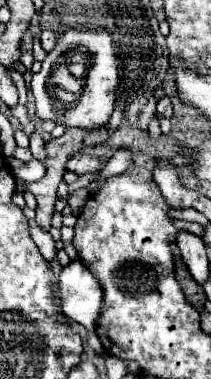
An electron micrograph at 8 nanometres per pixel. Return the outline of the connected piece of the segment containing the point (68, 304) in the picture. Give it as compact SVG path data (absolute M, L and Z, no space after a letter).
M79 259L63 267L57 279L57 297L61 299L63 315L77 321L87 331L95 331L103 291Z

